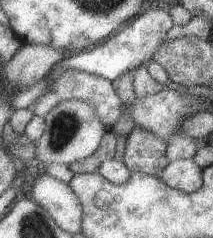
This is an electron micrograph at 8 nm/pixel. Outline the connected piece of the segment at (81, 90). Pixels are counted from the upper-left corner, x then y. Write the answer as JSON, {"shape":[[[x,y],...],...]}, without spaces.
{"shape":[[[57,69],[55,73],[51,73],[51,91],[45,91],[43,97],[39,97],[39,103],[33,105],[32,109],[36,116],[46,116],[51,113],[51,109],[55,109],[59,103],[63,101],[71,101],[71,99],[81,98],[91,102],[101,114],[103,123],[106,123],[107,129],[117,123],[123,115],[123,101],[121,97],[115,93],[115,87],[110,79],[99,77],[85,71],[77,71],[77,69]]]}

